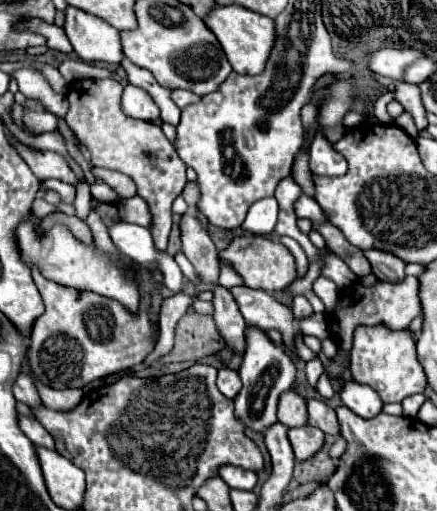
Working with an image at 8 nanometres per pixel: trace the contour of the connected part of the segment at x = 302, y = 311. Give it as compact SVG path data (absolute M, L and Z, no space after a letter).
M294 298L294 304L292 304L292 314L294 314L294 320L296 324L300 324L304 318L308 318L312 312L312 306L306 298Z

